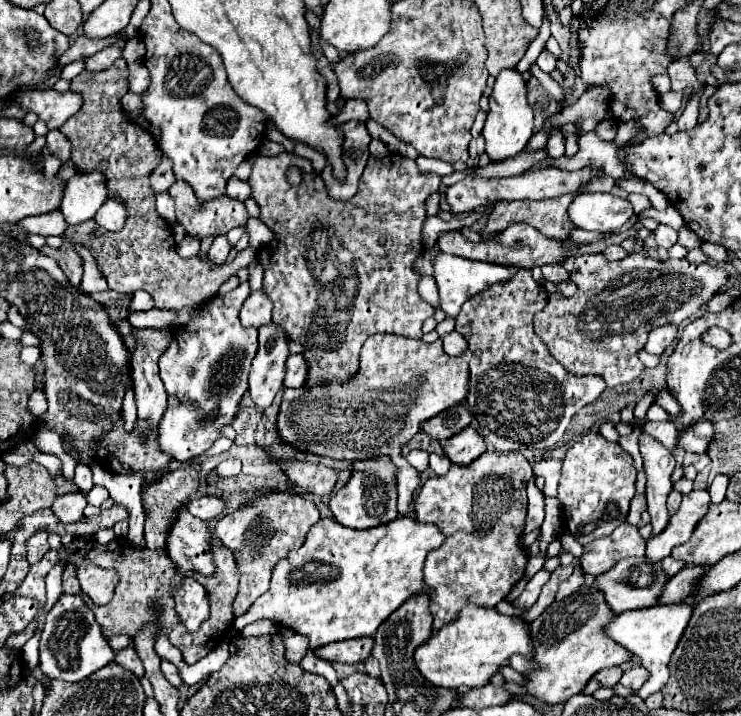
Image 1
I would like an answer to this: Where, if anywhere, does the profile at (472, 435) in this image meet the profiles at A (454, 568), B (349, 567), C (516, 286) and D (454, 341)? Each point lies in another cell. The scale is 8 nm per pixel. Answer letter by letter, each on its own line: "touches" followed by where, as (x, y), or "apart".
A: touches (472, 462)
B: apart
C: touches (483, 438)
D: apart

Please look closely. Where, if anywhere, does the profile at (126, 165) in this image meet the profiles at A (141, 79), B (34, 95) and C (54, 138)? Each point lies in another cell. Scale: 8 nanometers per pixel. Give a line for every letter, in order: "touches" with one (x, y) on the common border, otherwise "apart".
A: touches (127, 77)
B: touches (78, 110)
C: touches (68, 141)

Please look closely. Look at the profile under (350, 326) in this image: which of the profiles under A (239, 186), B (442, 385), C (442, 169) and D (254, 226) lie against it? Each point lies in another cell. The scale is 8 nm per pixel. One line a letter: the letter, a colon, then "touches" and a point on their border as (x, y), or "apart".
A: touches (250, 187)
B: touches (359, 356)
C: touches (426, 171)
D: touches (271, 230)

